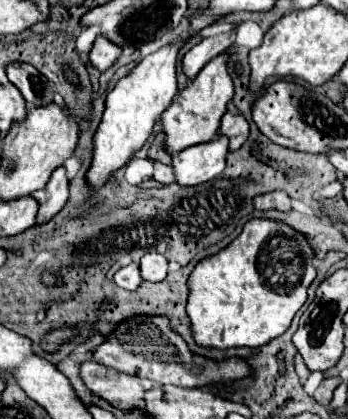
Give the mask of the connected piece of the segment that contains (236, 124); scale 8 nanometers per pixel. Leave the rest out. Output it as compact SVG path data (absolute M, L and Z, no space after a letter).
M226 113L222 117L222 125L220 125L218 133L226 135L228 141L230 141L228 149L236 151L248 139L248 123L246 123L246 119L242 115L230 115L230 113Z

